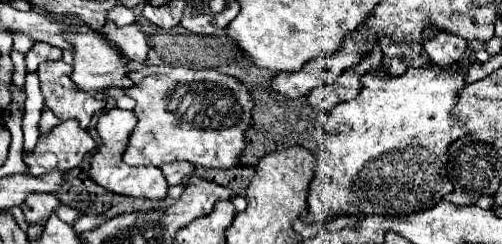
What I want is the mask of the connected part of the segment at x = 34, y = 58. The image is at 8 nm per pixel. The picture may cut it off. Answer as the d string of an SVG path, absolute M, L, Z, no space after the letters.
M33 43L33 47L29 49L27 57L25 57L25 63L27 63L27 71L35 71L39 63L51 59L51 61L57 61L61 59L63 51L59 47L51 47L49 43Z

